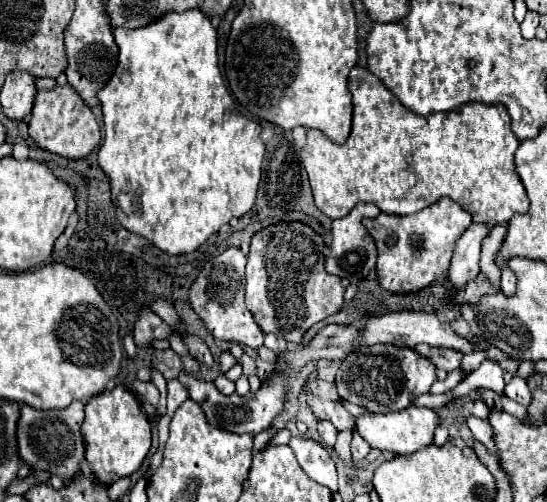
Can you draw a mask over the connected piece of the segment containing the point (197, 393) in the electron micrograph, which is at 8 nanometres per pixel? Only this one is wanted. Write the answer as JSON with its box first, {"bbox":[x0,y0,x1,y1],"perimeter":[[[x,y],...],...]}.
{"bbox":[179,371,289,435],"perimeter":[[[185,371],[179,375],[179,381],[189,391],[191,399],[203,403],[205,415],[207,415],[207,419],[209,419],[211,425],[223,427],[225,431],[233,431],[233,433],[239,433],[239,435],[243,435],[243,433],[257,435],[257,433],[265,431],[265,429],[269,429],[273,425],[273,419],[281,415],[285,399],[287,399],[287,393],[289,393],[289,377],[283,375],[283,373],[275,373],[275,375],[267,377],[267,379],[263,379],[261,389],[255,391],[255,393],[251,393],[249,399],[247,399],[247,395],[241,397],[237,393],[233,393],[233,395],[227,397],[227,395],[223,395],[215,387],[213,381],[199,381],[199,379],[195,379],[193,375],[189,375]]]}

